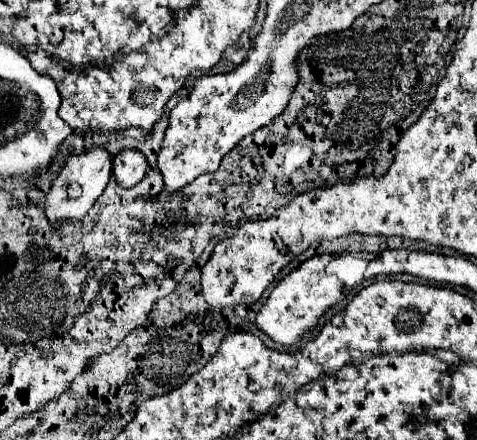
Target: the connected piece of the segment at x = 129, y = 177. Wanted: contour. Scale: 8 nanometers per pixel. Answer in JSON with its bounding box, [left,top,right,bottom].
[113,148,149,188]

